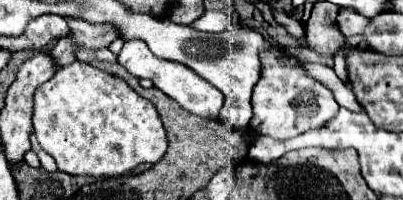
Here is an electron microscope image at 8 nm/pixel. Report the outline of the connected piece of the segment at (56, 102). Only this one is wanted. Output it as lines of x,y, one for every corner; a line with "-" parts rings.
70,63
60,67
50,81
42,83
34,93
34,135
40,147
54,157
60,171
68,175
114,177
124,175
140,163
158,163
168,147
166,131
156,113
156,107
132,91
124,79
104,73
88,63

